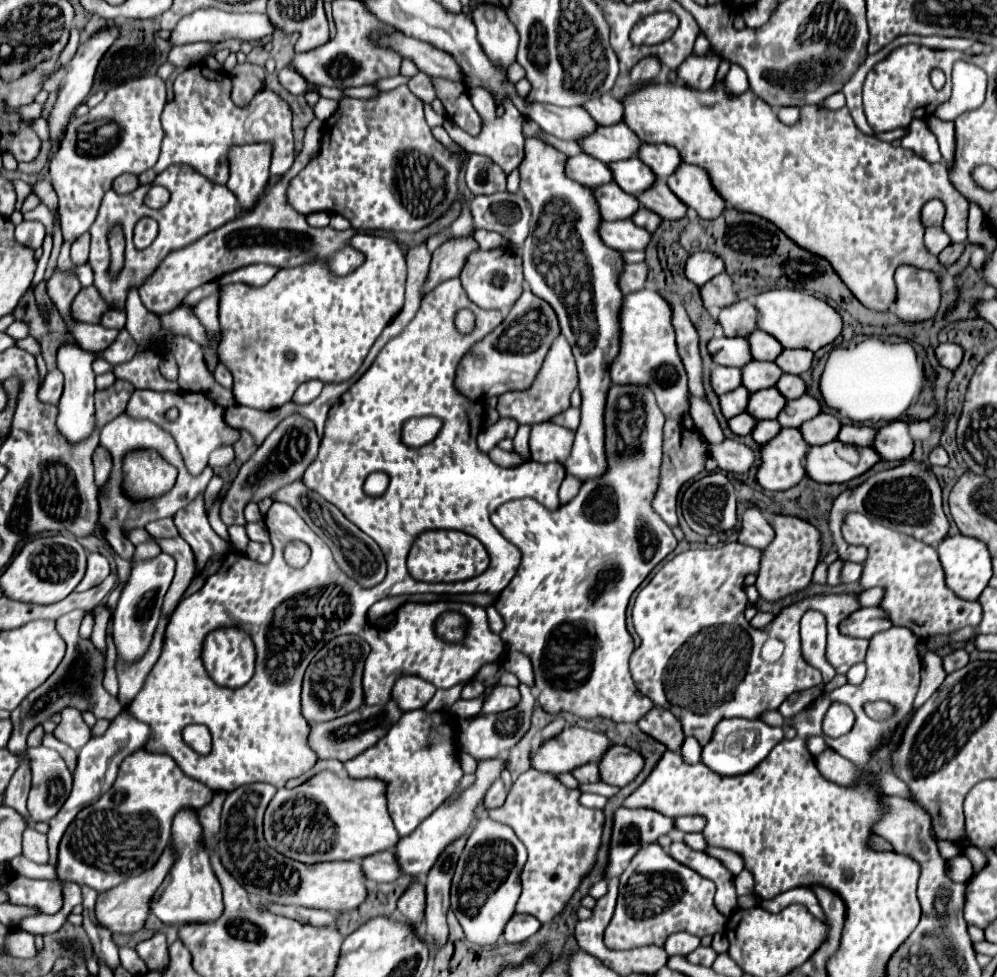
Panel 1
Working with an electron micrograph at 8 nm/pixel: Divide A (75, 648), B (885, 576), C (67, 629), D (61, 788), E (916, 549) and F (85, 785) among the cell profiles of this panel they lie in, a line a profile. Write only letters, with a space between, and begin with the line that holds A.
A C
B E
D
F

